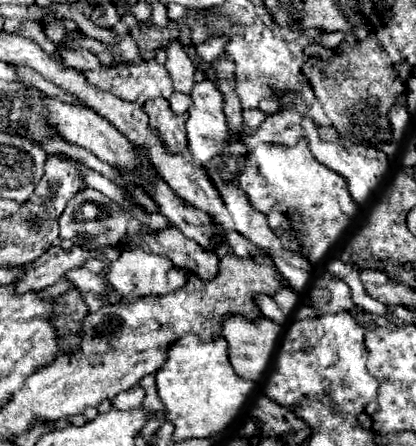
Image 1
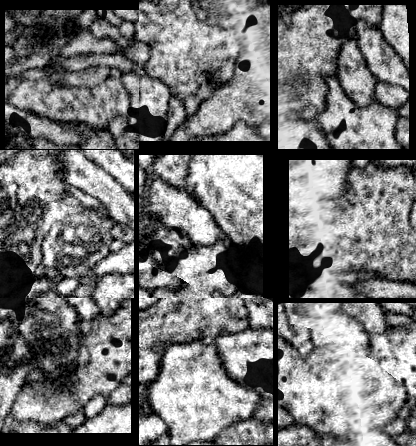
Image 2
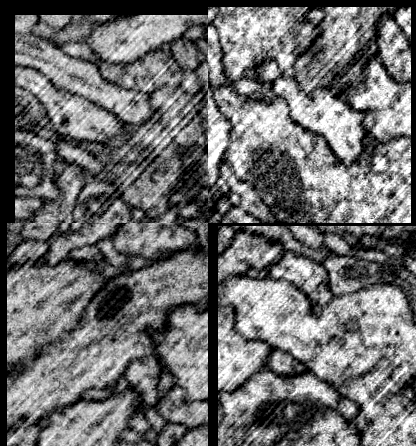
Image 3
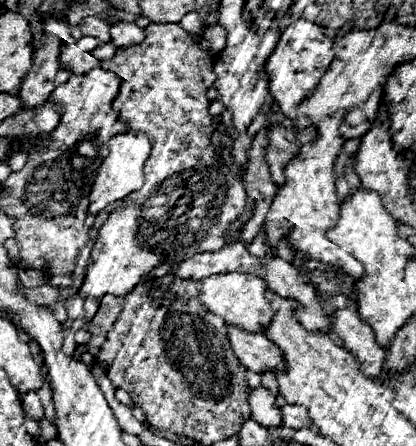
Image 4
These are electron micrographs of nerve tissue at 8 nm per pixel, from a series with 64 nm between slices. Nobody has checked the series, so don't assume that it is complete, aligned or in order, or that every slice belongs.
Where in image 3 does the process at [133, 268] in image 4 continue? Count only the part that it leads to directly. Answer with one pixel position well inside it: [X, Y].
[388, 198]

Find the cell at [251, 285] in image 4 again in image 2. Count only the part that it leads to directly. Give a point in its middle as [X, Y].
[115, 295]

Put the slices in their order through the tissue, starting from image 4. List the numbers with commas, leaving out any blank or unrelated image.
4, 3, 1, 2

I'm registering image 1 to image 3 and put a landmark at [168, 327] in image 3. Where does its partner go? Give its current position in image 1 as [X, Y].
[158, 360]

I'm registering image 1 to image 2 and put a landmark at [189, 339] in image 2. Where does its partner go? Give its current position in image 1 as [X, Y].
[205, 331]

